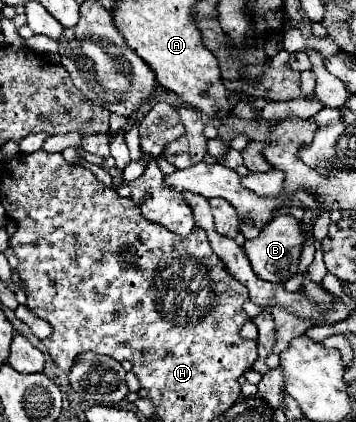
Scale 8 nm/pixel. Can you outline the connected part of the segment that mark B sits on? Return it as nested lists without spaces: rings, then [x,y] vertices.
[[[278,215],[274,217],[258,237],[248,239],[244,243],[244,251],[250,259],[250,265],[254,269],[254,273],[264,279],[264,281],[274,281],[274,283],[284,283],[288,281],[292,275],[296,275],[298,271],[298,263],[300,263],[300,255],[302,255],[302,247],[306,243],[306,235],[302,231],[302,225],[296,217],[292,215]]]

